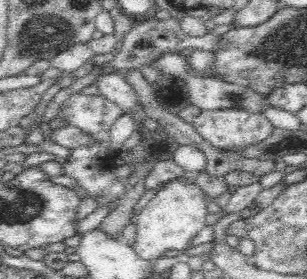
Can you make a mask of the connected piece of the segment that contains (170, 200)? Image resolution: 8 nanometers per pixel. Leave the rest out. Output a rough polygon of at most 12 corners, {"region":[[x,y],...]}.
{"region":[[169,180],[135,215],[130,247],[155,261],[192,247],[203,191]]}

